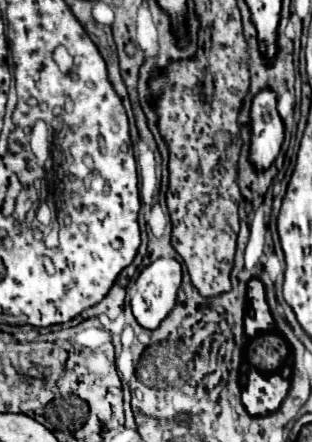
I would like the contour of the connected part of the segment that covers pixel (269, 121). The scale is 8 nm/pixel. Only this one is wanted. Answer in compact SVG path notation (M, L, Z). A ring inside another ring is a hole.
M262 90L252 102L252 148L250 160L258 170L266 170L280 152L284 140L284 124L278 118L276 96Z

